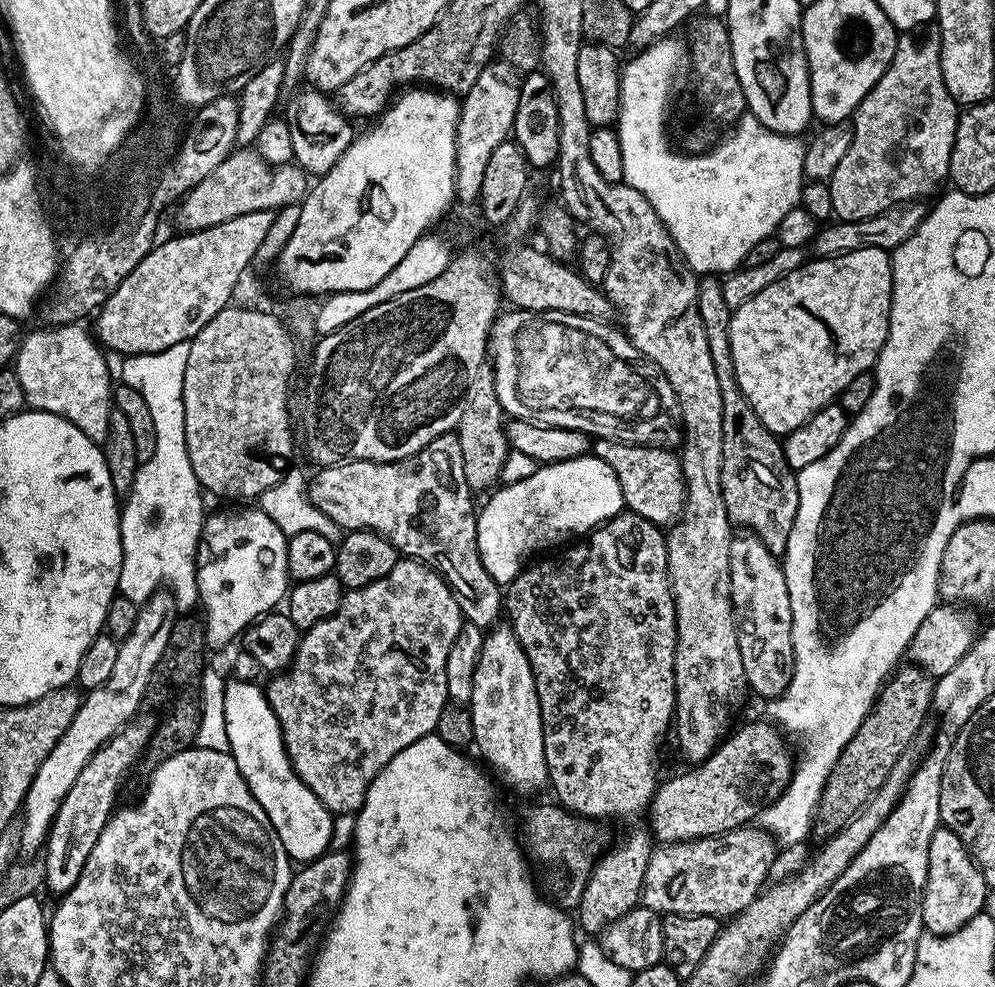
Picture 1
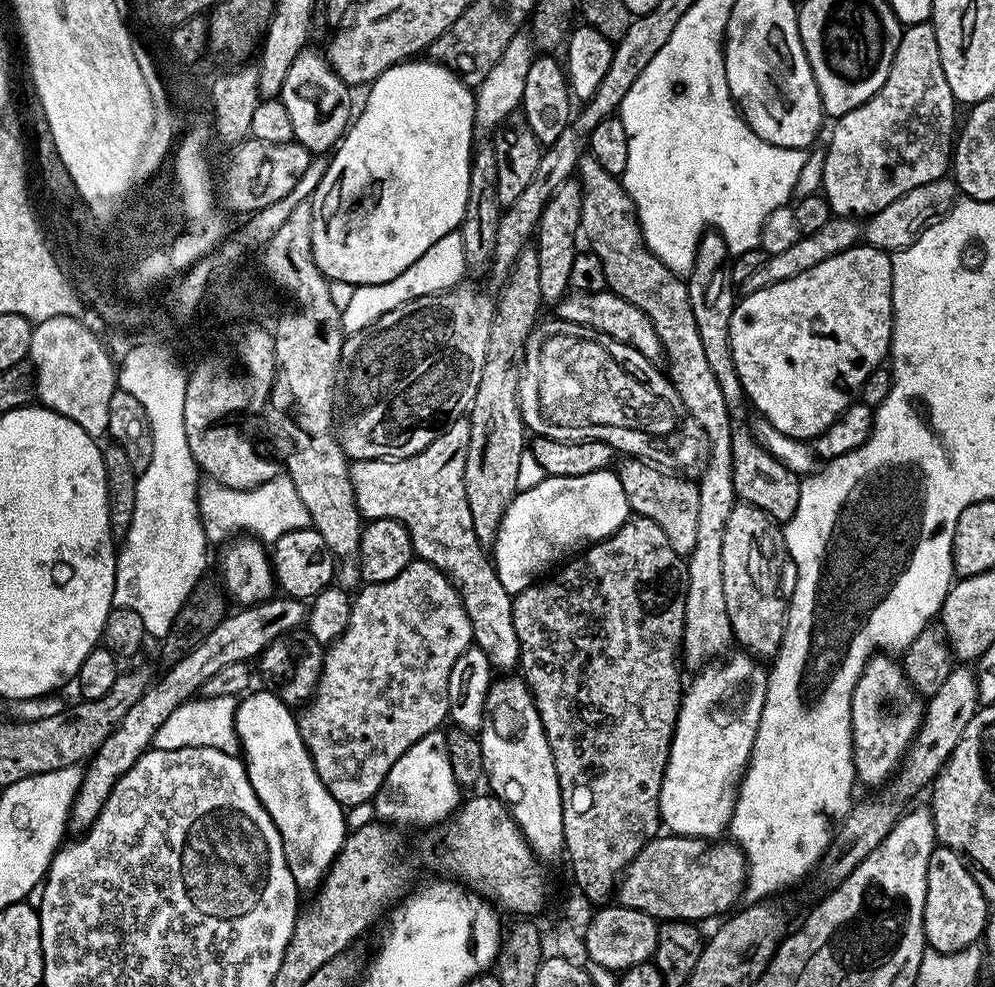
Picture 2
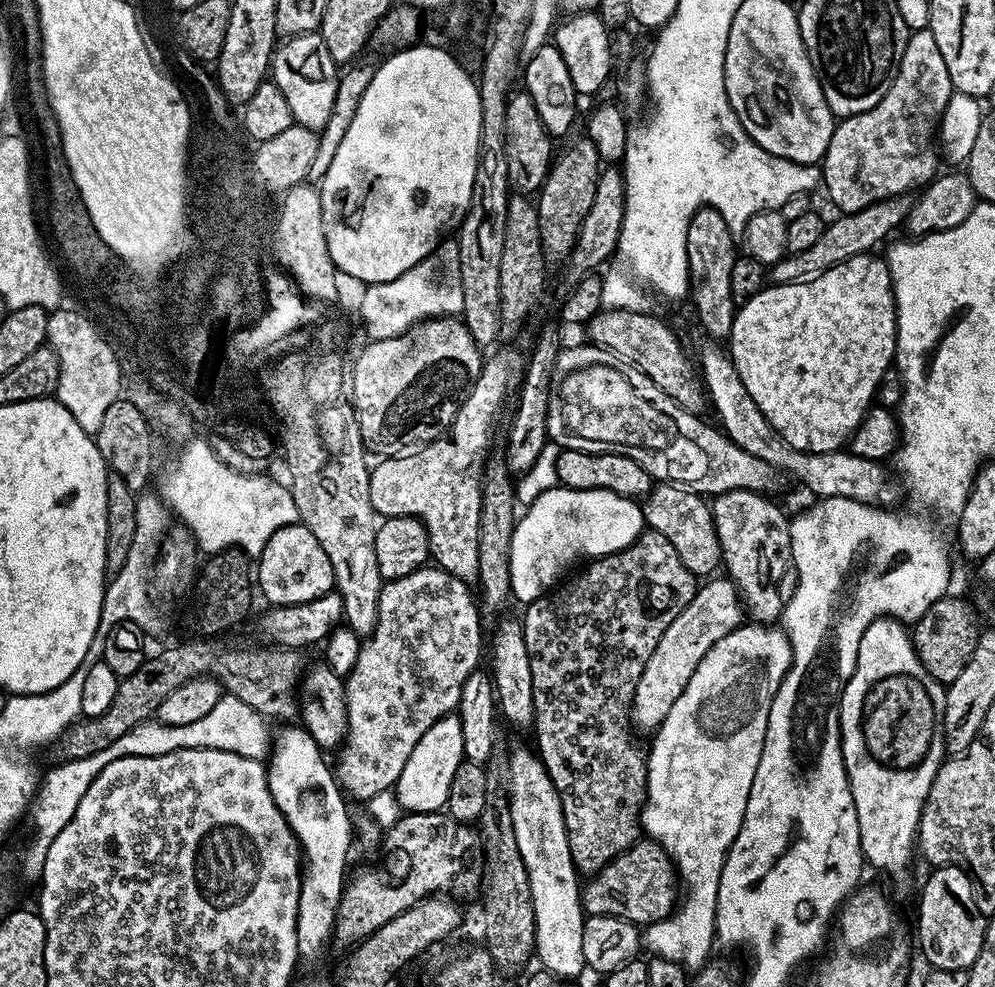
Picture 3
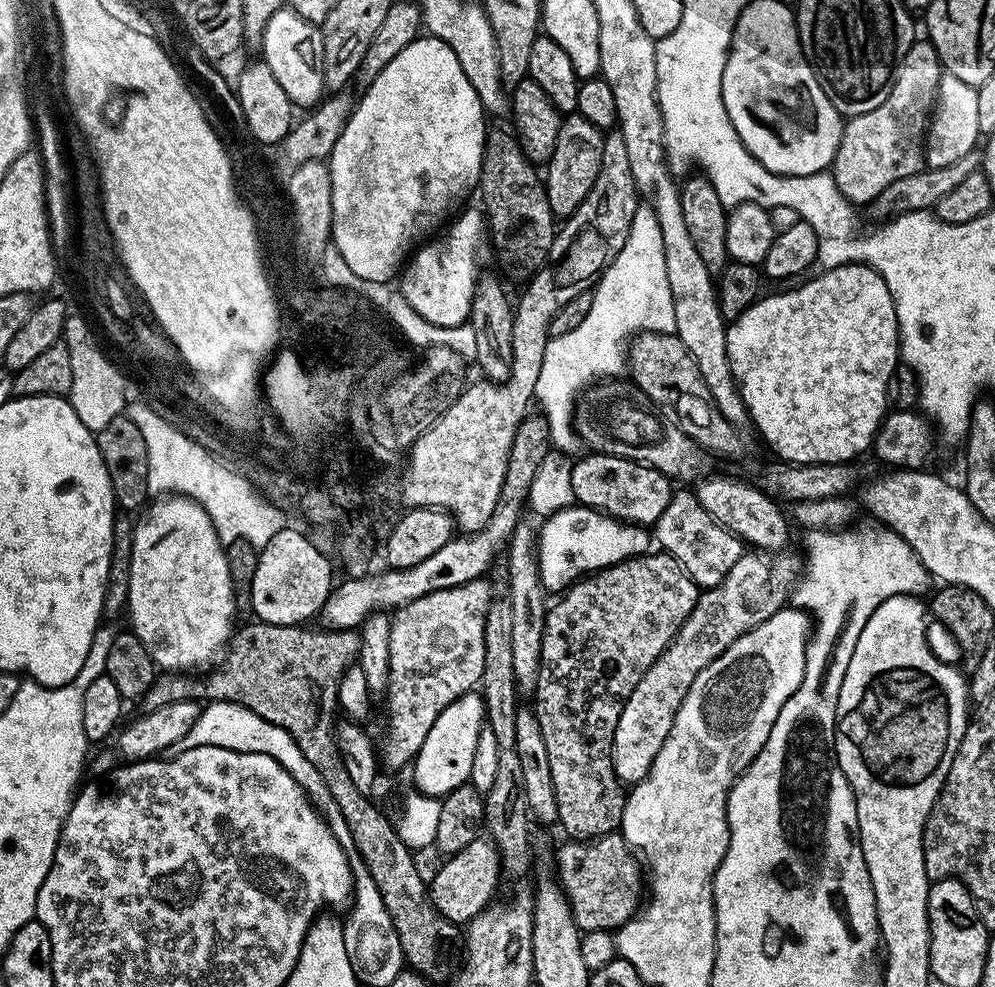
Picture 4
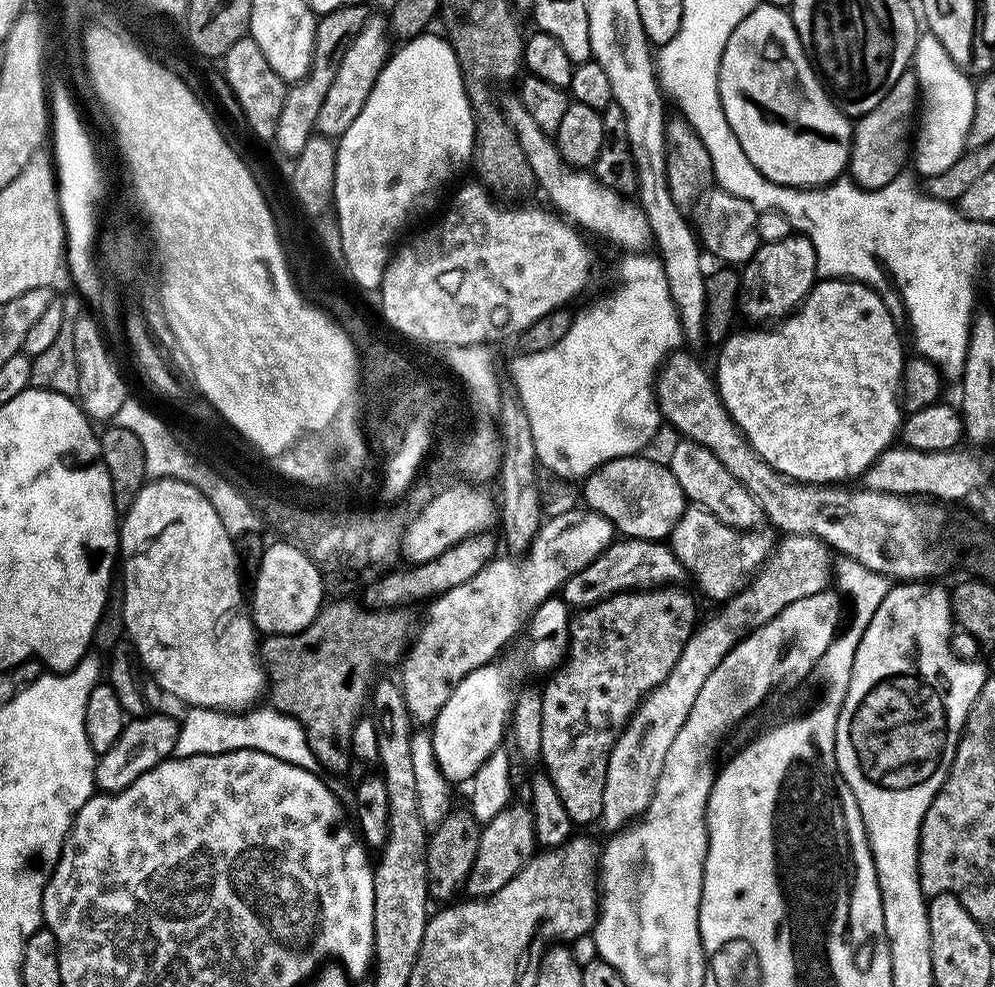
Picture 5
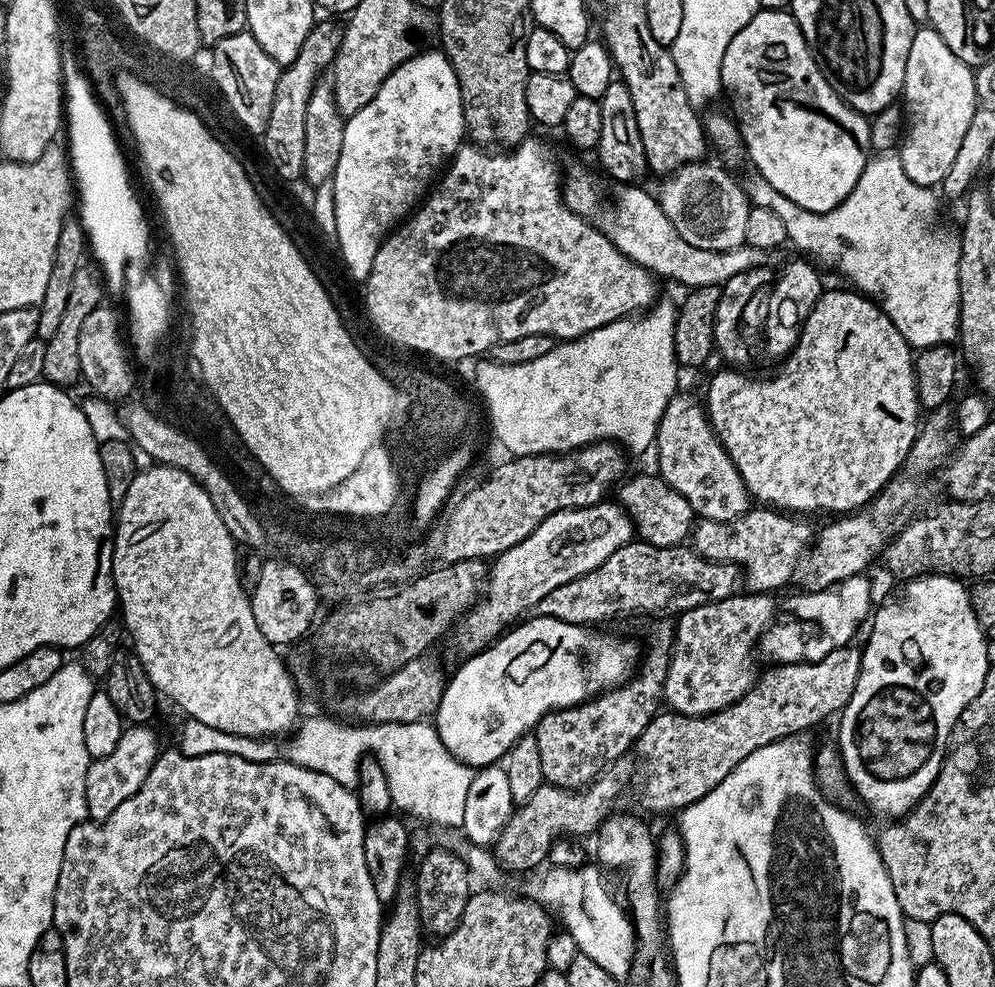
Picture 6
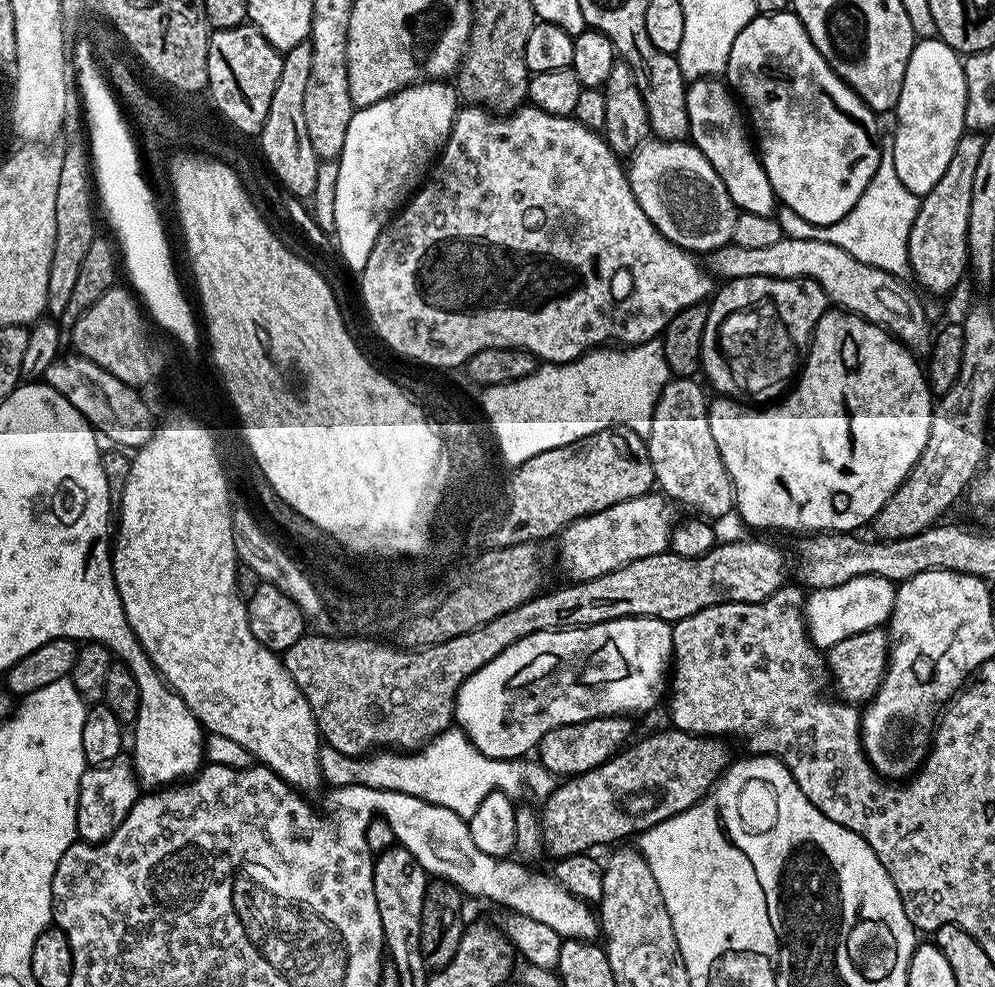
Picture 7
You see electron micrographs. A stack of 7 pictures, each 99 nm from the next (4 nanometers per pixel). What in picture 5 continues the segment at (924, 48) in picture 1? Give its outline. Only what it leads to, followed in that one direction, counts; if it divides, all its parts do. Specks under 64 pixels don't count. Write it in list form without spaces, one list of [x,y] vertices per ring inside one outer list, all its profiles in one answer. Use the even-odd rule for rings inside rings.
[[[909,70],[902,74],[902,78],[898,78],[898,82],[894,82],[894,86],[890,86],[886,98],[882,98],[874,110],[855,121],[847,171],[860,187],[881,188],[905,171],[904,163],[907,160],[909,163],[910,149],[914,144],[914,125],[918,120],[919,102],[920,87],[916,73]]]

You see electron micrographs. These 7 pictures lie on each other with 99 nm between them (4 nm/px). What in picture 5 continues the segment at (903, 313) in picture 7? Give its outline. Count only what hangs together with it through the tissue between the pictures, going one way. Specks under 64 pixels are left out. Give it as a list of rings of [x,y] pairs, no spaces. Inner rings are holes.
[[[519,95],[503,97],[502,107],[504,117],[510,122],[512,129],[518,134],[518,143],[526,153],[526,162],[530,162],[530,170],[534,170],[534,178],[538,188],[544,191],[547,203],[559,215],[567,218],[573,225],[581,229],[596,232],[628,252],[642,252],[652,242],[652,232],[649,220],[635,199],[625,198],[621,193],[608,188],[591,171],[573,168],[563,158],[558,150],[555,139],[522,106]]]

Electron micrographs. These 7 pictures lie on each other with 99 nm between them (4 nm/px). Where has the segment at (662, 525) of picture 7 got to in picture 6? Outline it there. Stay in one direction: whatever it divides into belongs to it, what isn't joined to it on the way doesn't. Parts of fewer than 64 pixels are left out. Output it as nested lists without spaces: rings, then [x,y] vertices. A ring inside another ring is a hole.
[[[608,503],[550,514],[550,518],[546,518],[546,522],[542,522],[534,534],[518,542],[518,546],[510,546],[510,550],[501,552],[491,561],[482,595],[460,617],[454,628],[456,644],[464,654],[482,651],[505,629],[531,613],[536,604],[550,594],[550,590],[558,590],[558,586],[582,574],[590,574],[590,570],[598,570],[598,566],[602,566],[602,562],[606,562],[614,550],[622,550],[622,546],[633,543],[634,525],[631,518],[619,503]]]

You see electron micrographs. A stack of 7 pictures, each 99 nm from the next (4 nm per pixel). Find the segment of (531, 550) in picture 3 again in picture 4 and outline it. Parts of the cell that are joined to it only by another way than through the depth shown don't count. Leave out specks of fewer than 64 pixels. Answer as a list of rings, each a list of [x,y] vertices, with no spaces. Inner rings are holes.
[[[571,506],[558,509],[538,528],[535,554],[540,582],[545,593],[563,593],[577,580],[595,574],[633,556],[642,556],[650,548],[650,536],[643,527],[625,524],[616,517],[594,508]],[[649,540],[649,544],[648,544]]]

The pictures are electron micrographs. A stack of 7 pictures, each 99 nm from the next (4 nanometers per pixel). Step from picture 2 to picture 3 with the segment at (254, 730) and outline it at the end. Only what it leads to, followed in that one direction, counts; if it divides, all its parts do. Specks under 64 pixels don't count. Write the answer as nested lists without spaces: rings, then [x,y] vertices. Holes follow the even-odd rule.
[[[284,726],[280,733],[275,733],[274,739],[271,741],[270,755],[266,760],[266,767],[268,769],[268,789],[270,790],[270,794],[274,798],[274,802],[278,806],[280,810],[282,810],[282,814],[288,820],[288,824],[292,827],[292,833],[296,835],[297,840],[300,842],[300,847],[302,849],[302,875],[300,878],[300,893],[298,894],[298,902],[300,905],[298,906],[298,918],[296,919],[296,937],[299,938],[298,942],[298,953],[301,957],[304,956],[312,956],[315,952],[320,952],[324,948],[324,943],[327,940],[331,941],[334,936],[334,929],[336,927],[336,911],[338,910],[338,906],[340,905],[340,899],[342,898],[342,894],[344,893],[344,886],[346,883],[346,873],[349,871],[348,868],[348,847],[351,846],[352,840],[354,844],[354,820],[350,815],[348,816],[348,808],[344,805],[344,800],[346,801],[345,793],[342,791],[335,775],[333,769],[330,767],[330,764],[327,764],[324,761],[325,753],[321,748],[317,746],[314,742],[314,738],[305,730],[302,726],[296,726],[296,728],[288,728],[292,726]]]

